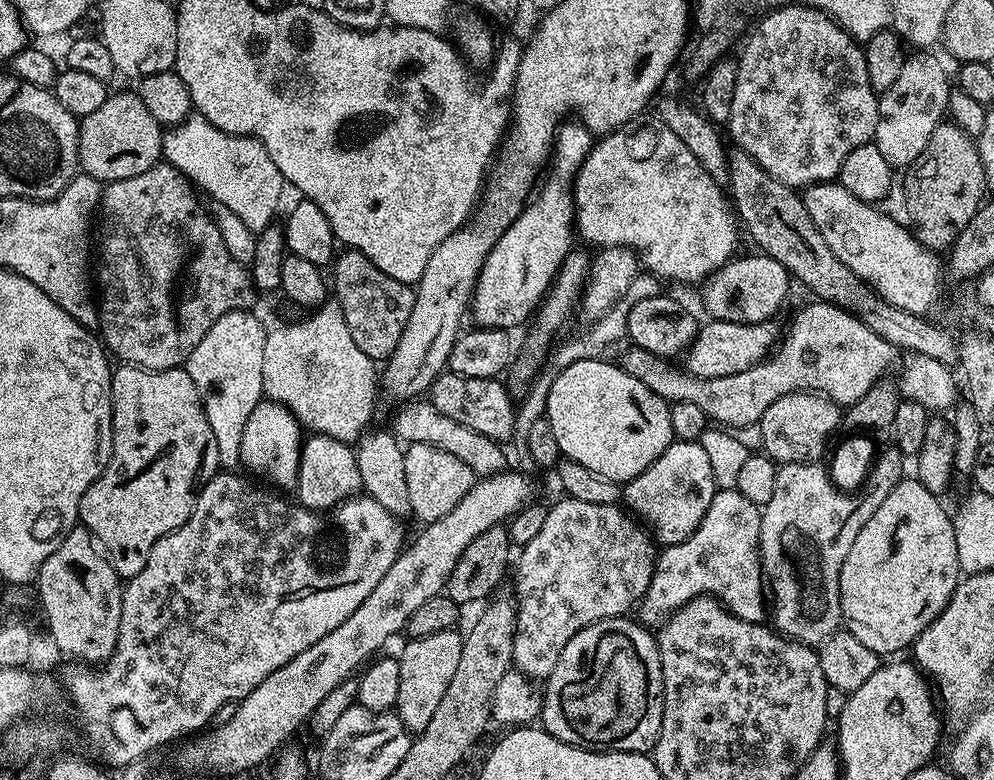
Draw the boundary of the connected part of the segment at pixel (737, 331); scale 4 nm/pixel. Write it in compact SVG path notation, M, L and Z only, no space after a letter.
M709 319L707 323L696 333L694 342L686 350L687 371L698 378L722 378L726 374L750 370L750 366L767 358L778 343L778 332L776 336L772 320L763 320L760 324L735 324L729 320Z

